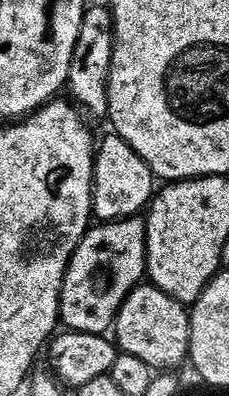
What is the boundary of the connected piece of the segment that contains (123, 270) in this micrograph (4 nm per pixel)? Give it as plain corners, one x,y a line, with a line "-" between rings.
142,215
128,216
126,220
104,223
99,227
103,229
98,227
88,228
86,235
89,244
91,240
91,252
95,256
76,254
69,262
59,314
70,331
102,336
114,329
121,306
147,276
147,254
141,250
147,243
147,221

